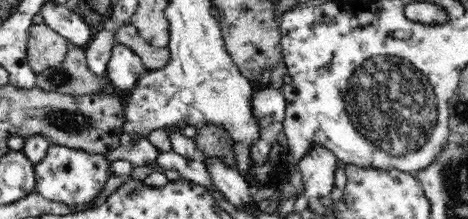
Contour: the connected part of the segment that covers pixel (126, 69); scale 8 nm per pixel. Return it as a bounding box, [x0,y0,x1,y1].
[105,44,147,93]

